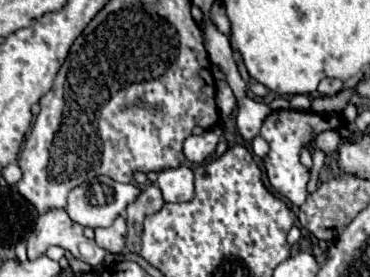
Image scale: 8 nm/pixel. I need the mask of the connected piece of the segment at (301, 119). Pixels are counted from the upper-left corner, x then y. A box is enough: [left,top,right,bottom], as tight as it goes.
[261,111,341,205]

